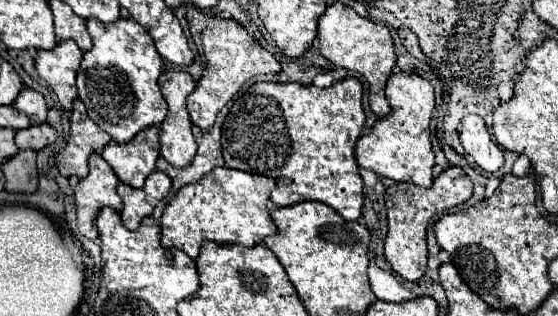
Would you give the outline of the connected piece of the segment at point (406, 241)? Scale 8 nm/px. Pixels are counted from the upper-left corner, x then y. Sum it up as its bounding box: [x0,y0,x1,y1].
[385,166,473,282]

